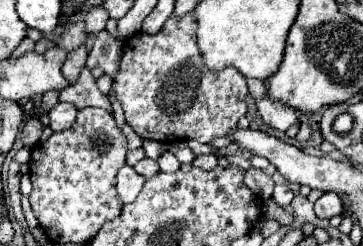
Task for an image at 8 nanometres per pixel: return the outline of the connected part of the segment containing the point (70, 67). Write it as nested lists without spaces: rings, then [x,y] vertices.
[[[80,46],[76,52],[68,52],[68,58],[62,66],[62,74],[68,78],[70,84],[78,80],[80,70],[86,66],[86,58],[88,58],[88,50],[84,46]]]

